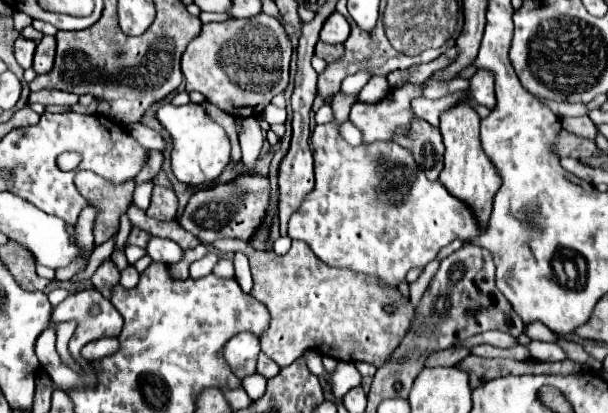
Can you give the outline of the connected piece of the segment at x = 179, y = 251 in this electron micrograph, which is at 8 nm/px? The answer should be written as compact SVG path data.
M152 237L146 251L154 261L162 261L166 265L178 263L184 255L184 249L178 243L170 241L170 239L162 239L162 237Z

